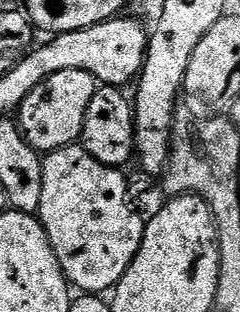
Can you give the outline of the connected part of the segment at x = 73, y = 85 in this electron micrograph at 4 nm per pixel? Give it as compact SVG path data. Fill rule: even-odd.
M65 69L41 81L41 85L25 97L17 112L19 129L29 145L40 153L72 146L83 134L85 109L89 109L89 101L93 101L95 90L97 84L94 77L81 69Z

